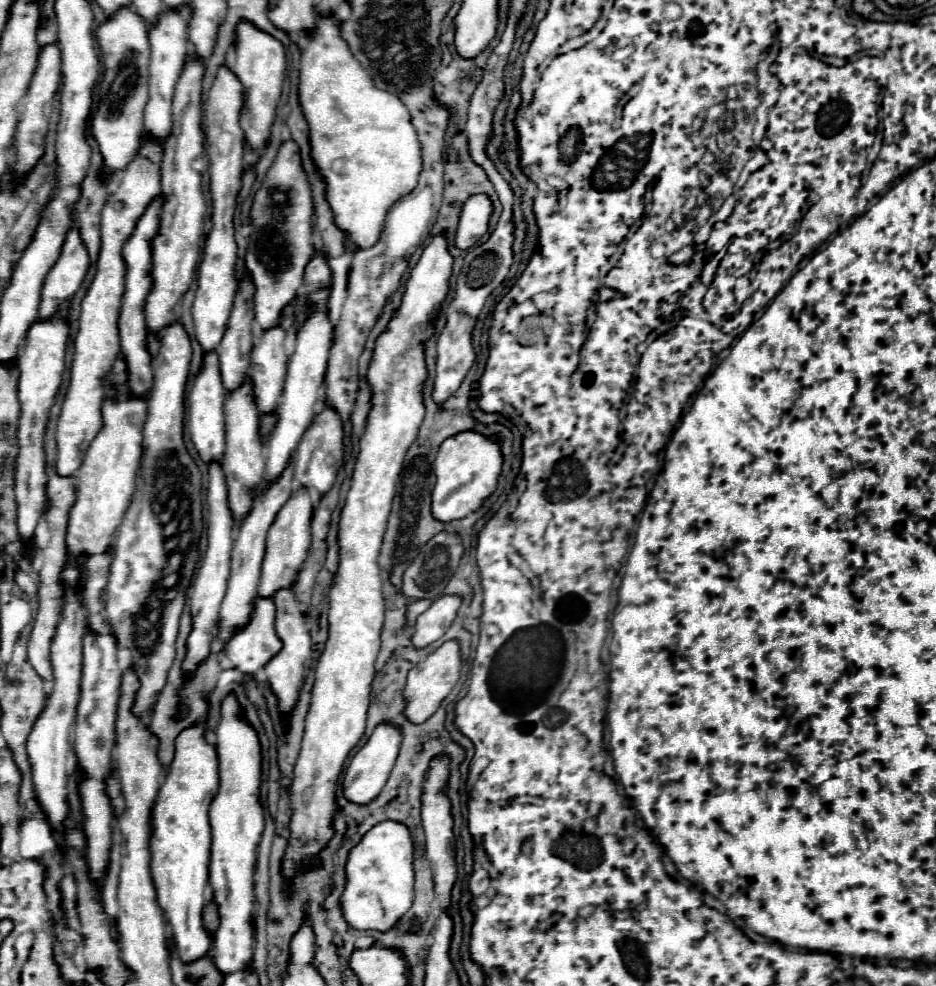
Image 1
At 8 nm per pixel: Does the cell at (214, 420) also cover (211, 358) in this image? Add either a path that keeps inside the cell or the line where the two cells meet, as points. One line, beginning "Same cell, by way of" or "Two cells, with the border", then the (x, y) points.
Same cell, by way of (215, 389)

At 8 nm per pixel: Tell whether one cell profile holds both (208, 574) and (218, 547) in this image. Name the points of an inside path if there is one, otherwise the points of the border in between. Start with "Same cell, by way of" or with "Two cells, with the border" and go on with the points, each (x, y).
Same cell, by way of (214, 561)

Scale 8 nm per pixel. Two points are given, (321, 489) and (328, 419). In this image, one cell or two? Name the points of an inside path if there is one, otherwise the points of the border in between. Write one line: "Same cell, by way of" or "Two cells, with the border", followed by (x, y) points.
Same cell, by way of (323, 454)

